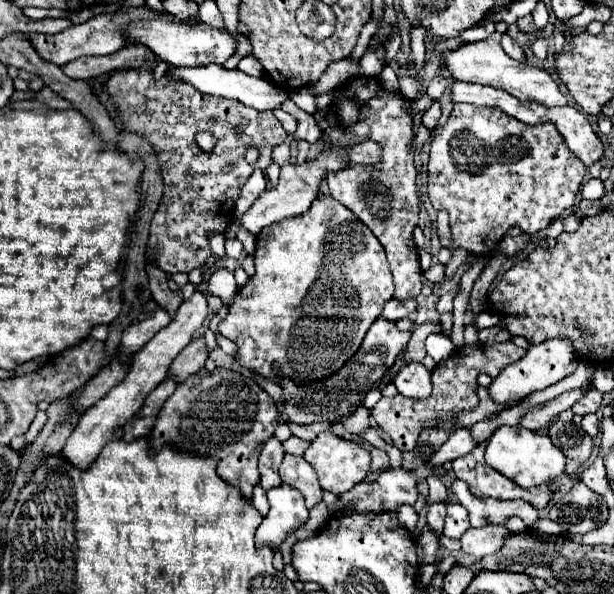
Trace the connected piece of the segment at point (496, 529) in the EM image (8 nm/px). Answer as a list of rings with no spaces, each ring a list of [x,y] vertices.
[[[487,525],[481,529],[471,527],[461,535],[461,549],[479,561],[485,555],[497,553],[509,535],[511,531],[505,525]]]

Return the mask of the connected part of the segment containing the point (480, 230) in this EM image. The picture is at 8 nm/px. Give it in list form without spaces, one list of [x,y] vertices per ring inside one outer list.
[[[455,103],[447,123],[435,131],[429,151],[429,201],[449,213],[453,243],[475,255],[489,255],[511,225],[537,233],[555,217],[575,211],[575,197],[587,173],[553,123],[527,125],[497,107]]]

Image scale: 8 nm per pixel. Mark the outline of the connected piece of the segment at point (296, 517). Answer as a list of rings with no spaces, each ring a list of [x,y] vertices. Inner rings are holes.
[[[281,483],[267,491],[269,497],[269,513],[257,527],[257,543],[269,543],[273,549],[281,545],[285,535],[299,525],[303,525],[309,517],[305,507],[305,497],[297,487]]]

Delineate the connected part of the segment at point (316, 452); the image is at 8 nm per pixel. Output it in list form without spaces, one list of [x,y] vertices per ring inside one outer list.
[[[333,423],[327,425],[327,429],[321,431],[315,437],[315,441],[309,445],[309,449],[305,451],[303,457],[317,471],[321,487],[325,491],[331,491],[331,493],[337,493],[337,495],[341,495],[341,493],[353,489],[357,483],[361,483],[365,479],[367,471],[371,469],[371,451],[365,449],[365,447],[361,447],[355,441],[349,441],[349,439],[343,439],[343,437],[335,435],[333,433]]]

